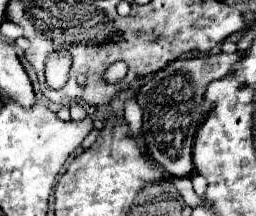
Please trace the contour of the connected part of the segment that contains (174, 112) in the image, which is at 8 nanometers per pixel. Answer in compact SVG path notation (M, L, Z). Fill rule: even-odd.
M218 54L216 58L178 58L158 70L138 90L138 104L144 112L144 136L152 158L172 176L188 176L192 172L192 144L202 122L202 96L212 80L230 72L240 54Z

